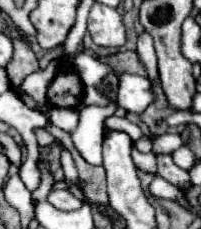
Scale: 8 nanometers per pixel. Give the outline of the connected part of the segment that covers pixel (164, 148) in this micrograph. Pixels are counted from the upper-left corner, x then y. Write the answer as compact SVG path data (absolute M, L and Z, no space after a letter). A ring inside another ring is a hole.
M159 135L159 137L153 137L153 151L157 155L173 153L175 149L179 149L183 144L181 135Z

